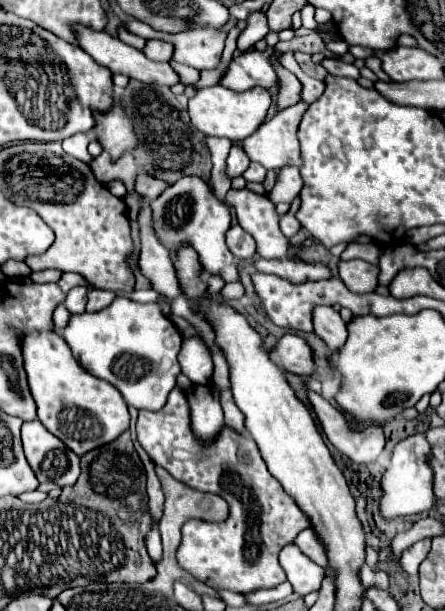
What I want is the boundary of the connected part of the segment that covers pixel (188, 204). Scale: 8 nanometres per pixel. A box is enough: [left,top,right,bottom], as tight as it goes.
[152,176,240,282]

